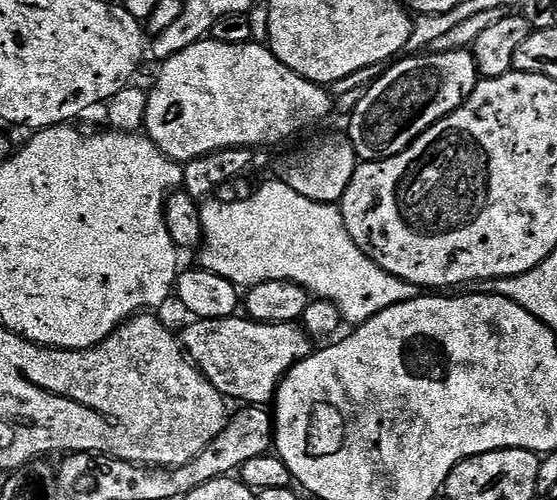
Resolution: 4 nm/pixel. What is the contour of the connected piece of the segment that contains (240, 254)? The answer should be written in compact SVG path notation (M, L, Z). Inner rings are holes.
M278 177L261 184L248 199L222 203L219 197L212 198L199 207L199 216L203 226L203 241L197 251L198 266L225 277L240 289L250 289L265 281L296 283L307 290L308 296L337 305L344 320L348 324L351 322L351 325L369 321L377 313L393 305L413 301L421 294L421 288L409 281L401 281L401 277L393 277L356 245L345 229L343 212L336 204L309 201L309 197L301 197L297 189L289 189L289 185L285 185Z

